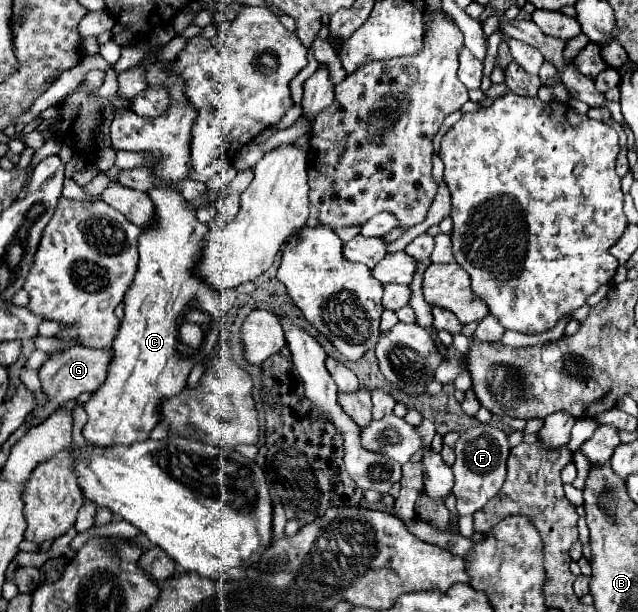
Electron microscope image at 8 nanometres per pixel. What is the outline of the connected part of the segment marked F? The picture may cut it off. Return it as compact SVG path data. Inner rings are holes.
M481 423L471 427L469 431L461 433L455 445L455 487L453 493L457 495L457 513L459 515L475 515L487 501L495 499L501 493L501 487L507 477L507 459L509 459L509 435L489 423Z

